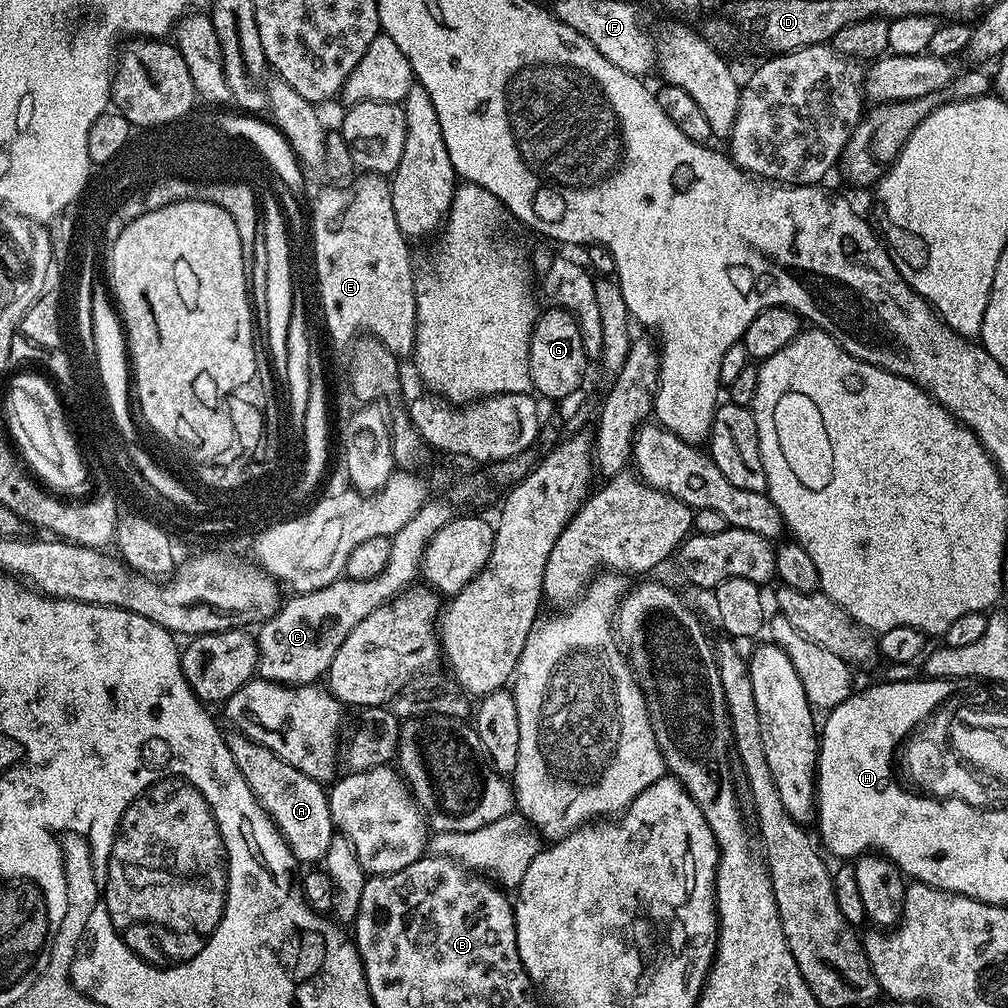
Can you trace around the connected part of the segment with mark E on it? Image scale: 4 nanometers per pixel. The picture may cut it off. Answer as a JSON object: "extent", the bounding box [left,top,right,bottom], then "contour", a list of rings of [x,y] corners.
{"extent":[312,174,416,358],"contour":[[[360,174],[360,177],[358,177],[356,181],[354,180],[355,179],[351,181],[351,184],[353,183],[352,188],[344,188],[348,186],[336,186],[340,188],[322,189],[321,192],[317,194],[316,201],[314,201],[312,204],[312,256],[314,259],[316,259],[316,280],[318,283],[320,283],[320,304],[322,307],[324,307],[324,324],[326,327],[328,327],[329,334],[332,335],[336,340],[349,339],[348,341],[351,341],[353,337],[357,335],[357,333],[363,330],[365,333],[378,337],[378,339],[380,339],[381,342],[384,343],[384,345],[386,345],[388,349],[390,349],[391,352],[397,356],[397,358],[405,358],[404,356],[411,357],[416,347],[416,276],[414,275],[414,271],[412,272],[412,256],[410,253],[408,253],[408,244],[410,244],[410,240],[409,237],[406,237],[402,234],[402,230],[398,226],[398,218],[394,218],[394,202],[392,201],[392,190],[389,181],[380,174]]]}

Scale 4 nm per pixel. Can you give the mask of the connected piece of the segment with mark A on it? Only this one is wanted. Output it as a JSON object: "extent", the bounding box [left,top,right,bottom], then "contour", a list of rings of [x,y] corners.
{"extent":[227,734,334,866],"contour":[[[232,734],[227,737],[227,742],[238,770],[242,770],[242,778],[246,778],[257,802],[264,808],[264,813],[275,822],[276,829],[288,843],[288,849],[297,861],[301,865],[308,864],[304,866],[315,865],[312,864],[315,860],[323,861],[330,850],[334,835],[325,785],[302,774],[302,770],[290,766],[290,762],[282,762],[278,754],[274,754],[266,746],[255,744],[250,738]]]}

